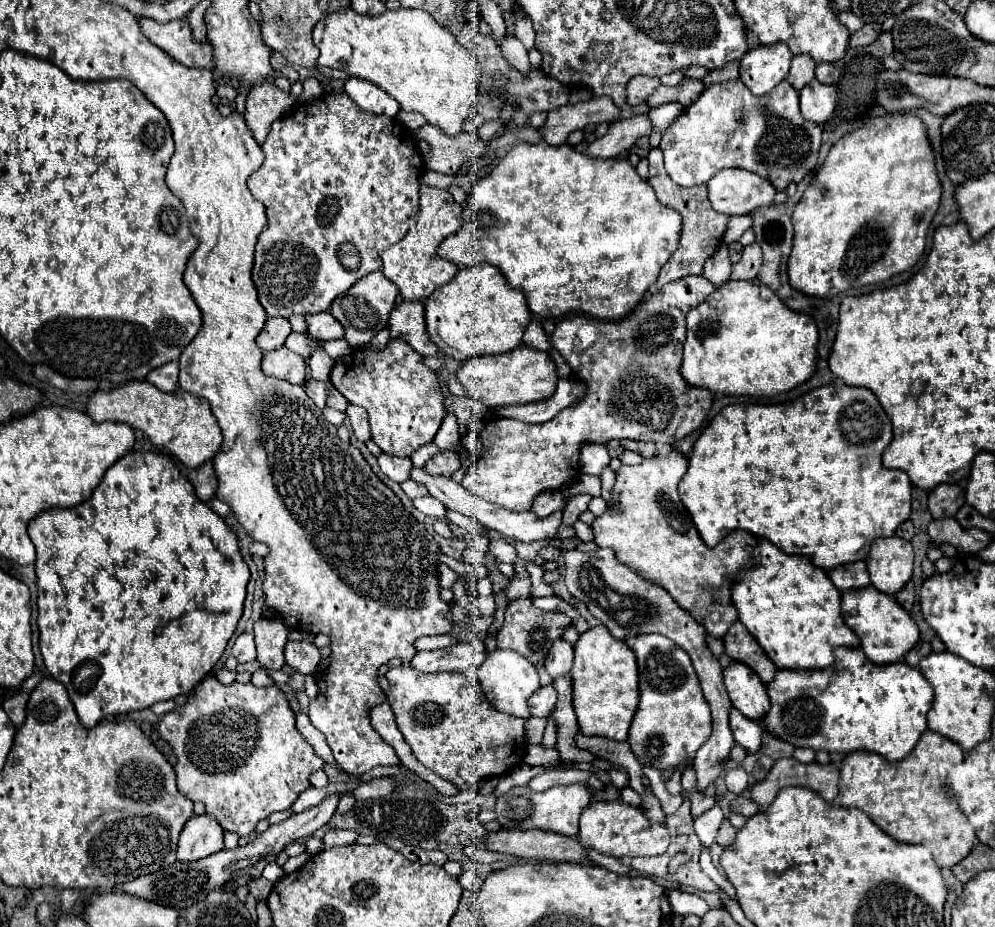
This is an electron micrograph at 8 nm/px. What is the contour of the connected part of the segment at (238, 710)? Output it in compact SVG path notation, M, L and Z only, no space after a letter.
M208 675L186 705L166 713L158 723L158 733L168 741L176 753L178 791L190 801L202 801L208 815L212 815L224 831L246 837L256 831L258 821L268 819L276 811L286 811L298 795L310 787L310 775L322 769L322 761L298 733L294 713L276 685L256 687L252 683L222 685L214 675Z

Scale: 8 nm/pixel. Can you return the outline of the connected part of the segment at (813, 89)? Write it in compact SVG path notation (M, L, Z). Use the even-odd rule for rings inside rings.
M810 81L806 89L800 91L800 113L806 121L824 123L830 119L836 107L836 85L822 85L820 81Z

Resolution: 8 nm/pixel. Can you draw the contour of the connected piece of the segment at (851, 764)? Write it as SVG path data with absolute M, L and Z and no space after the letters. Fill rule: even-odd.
M930 729L922 733L914 751L898 763L888 763L870 751L854 751L840 765L840 795L836 801L842 807L862 809L896 841L928 847L940 867L954 867L976 843L976 833L948 787L950 771L962 761L962 747Z

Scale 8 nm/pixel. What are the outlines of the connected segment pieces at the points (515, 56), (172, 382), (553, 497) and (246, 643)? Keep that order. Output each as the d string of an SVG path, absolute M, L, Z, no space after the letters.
M506 35L502 39L502 45L500 45L500 51L502 55L516 67L520 69L522 73L528 73L530 71L530 61L528 61L528 51L524 49L524 45L516 39L516 37L510 37Z
M178 361L174 363L166 363L158 369L152 369L148 375L146 375L146 381L156 385L160 391L174 391L176 385L178 385Z
M546 491L544 495L538 495L534 499L532 509L534 509L534 515L538 515L538 517L546 517L546 515L550 515L554 511L564 509L562 493L560 491Z
M242 633L234 641L232 655L238 659L238 663L254 661L256 659L256 647L254 647L254 635L252 633Z

